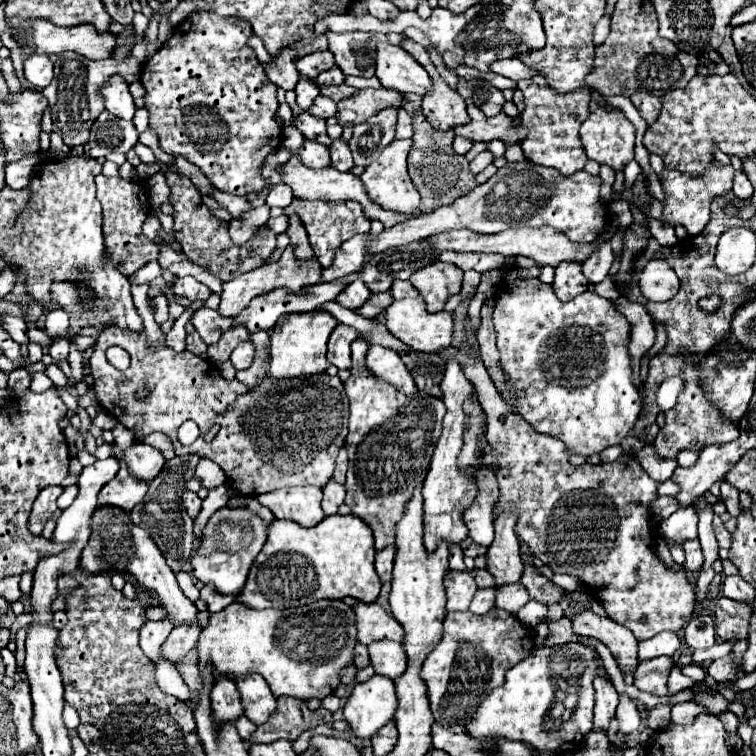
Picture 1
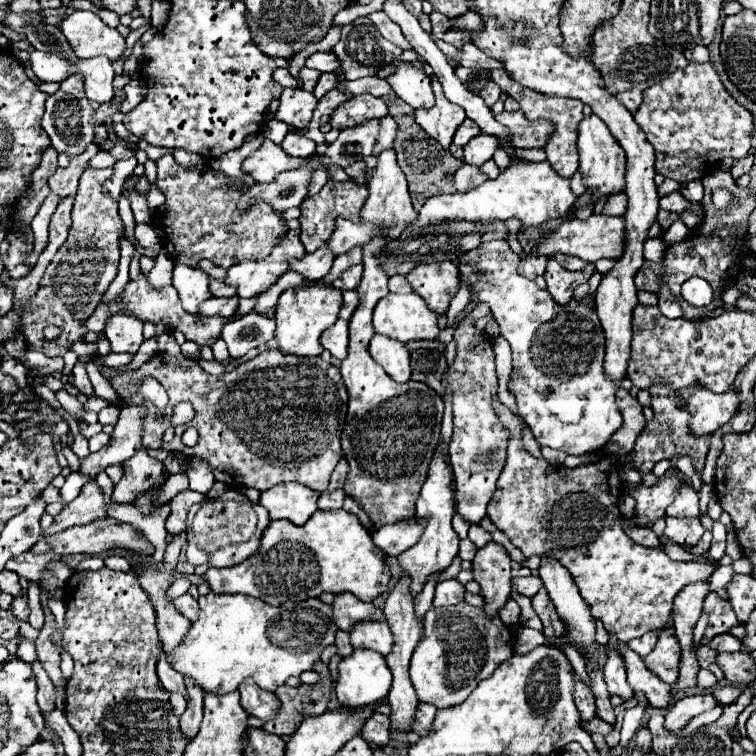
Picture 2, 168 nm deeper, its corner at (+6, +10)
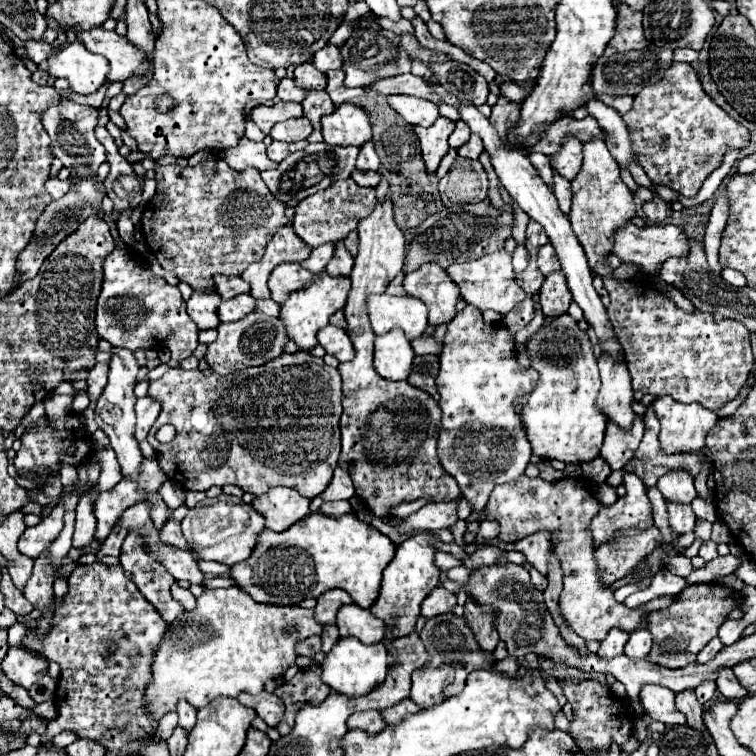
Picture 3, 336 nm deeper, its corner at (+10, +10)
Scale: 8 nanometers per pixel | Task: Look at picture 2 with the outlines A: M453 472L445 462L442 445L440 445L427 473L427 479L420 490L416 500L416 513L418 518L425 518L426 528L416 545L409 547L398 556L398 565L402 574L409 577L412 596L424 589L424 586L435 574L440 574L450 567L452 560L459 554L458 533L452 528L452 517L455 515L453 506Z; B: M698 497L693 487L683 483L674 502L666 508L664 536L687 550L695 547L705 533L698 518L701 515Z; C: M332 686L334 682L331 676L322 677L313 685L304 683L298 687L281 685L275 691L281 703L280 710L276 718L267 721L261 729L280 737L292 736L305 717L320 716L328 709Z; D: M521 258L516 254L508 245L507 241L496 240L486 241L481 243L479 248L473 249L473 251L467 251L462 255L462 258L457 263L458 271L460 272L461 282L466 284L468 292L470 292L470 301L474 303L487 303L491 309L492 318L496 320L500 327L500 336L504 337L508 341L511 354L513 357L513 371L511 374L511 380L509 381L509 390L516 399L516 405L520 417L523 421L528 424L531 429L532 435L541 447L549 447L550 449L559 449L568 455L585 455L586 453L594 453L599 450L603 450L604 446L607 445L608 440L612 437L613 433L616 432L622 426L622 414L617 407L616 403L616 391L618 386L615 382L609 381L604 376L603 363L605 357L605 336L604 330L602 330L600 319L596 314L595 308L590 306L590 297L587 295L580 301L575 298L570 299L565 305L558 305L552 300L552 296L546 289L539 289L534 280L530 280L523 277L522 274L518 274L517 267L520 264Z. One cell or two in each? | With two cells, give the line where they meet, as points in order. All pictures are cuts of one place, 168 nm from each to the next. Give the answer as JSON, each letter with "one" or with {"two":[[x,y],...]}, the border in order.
{"A":"one","B":{"two":[[667,516],[690,516],[697,518]]},"C":"one","D":"one"}

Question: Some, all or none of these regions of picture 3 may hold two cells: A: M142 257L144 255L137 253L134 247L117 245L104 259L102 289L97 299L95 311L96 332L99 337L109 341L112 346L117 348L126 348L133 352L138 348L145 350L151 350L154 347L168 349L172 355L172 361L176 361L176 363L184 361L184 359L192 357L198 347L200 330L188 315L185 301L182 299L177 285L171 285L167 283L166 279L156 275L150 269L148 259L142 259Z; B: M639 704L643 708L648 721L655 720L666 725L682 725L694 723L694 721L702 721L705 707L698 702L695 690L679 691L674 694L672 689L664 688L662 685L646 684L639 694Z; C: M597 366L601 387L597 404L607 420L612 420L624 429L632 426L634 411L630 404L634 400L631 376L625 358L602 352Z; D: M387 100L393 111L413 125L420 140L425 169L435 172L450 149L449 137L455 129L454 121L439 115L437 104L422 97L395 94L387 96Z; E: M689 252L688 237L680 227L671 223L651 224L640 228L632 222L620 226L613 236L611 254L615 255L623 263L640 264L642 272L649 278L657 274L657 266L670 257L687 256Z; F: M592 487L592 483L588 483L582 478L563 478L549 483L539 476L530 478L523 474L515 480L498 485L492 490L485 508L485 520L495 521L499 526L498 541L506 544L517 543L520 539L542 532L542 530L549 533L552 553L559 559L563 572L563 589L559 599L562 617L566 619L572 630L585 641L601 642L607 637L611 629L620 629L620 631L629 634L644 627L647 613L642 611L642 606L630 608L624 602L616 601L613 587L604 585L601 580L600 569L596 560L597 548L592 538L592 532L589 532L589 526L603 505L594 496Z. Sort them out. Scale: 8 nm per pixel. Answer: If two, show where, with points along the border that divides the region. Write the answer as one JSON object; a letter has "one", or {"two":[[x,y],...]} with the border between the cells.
{"A":"one","B":{"two":[[675,694],[675,706],[686,718]]},"C":"one","D":{"two":[[439,115],[428,126],[420,124],[413,126]]},"E":"one","F":"one"}

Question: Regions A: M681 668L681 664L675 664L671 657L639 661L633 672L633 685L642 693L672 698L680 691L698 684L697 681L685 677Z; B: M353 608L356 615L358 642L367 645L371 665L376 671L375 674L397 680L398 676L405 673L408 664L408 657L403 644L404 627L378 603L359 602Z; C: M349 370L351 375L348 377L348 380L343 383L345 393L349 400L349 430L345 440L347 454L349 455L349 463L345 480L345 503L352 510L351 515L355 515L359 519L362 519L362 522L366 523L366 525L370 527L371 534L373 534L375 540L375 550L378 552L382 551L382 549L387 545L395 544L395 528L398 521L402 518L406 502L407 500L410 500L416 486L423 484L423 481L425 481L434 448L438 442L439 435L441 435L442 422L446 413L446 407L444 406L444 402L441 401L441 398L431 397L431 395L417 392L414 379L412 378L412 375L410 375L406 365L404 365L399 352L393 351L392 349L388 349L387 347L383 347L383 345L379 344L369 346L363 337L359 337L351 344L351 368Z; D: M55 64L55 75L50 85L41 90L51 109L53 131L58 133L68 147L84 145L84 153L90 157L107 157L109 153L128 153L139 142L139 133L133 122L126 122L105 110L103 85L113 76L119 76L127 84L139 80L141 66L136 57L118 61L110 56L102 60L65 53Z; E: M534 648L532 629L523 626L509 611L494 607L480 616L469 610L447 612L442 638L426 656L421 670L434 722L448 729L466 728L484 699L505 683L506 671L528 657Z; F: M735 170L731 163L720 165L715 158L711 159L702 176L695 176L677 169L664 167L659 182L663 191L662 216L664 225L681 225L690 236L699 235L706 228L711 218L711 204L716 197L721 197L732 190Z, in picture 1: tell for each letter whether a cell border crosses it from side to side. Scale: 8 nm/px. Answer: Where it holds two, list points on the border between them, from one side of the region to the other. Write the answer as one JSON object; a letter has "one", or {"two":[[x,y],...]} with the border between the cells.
{"A":{"two":[[675,664],[668,673],[666,681],[667,695]]},"B":{"two":[[402,643],[382,638],[371,642],[367,646]]},"C":{"two":[[369,346],[364,362],[375,378],[388,382],[404,394],[416,391]]},"D":{"two":[[104,109],[93,120],[84,144]]},"E":"one","F":"one"}

